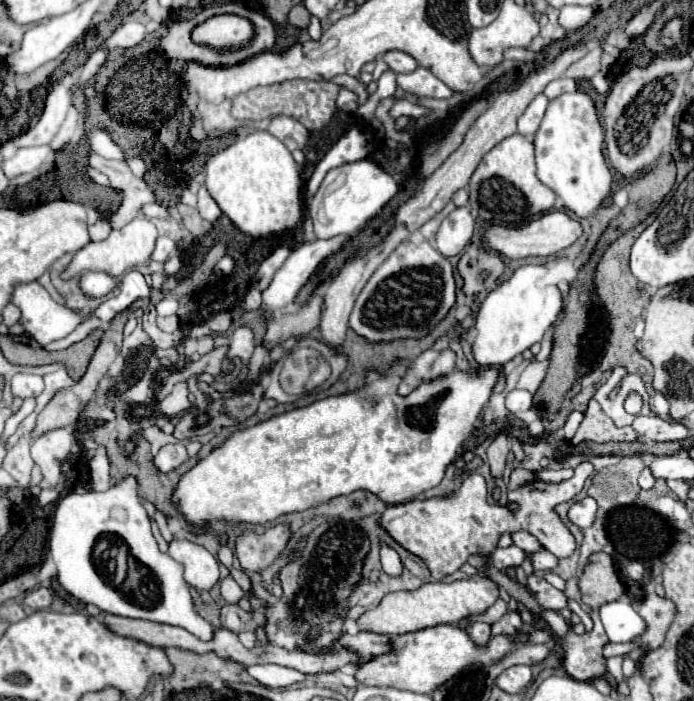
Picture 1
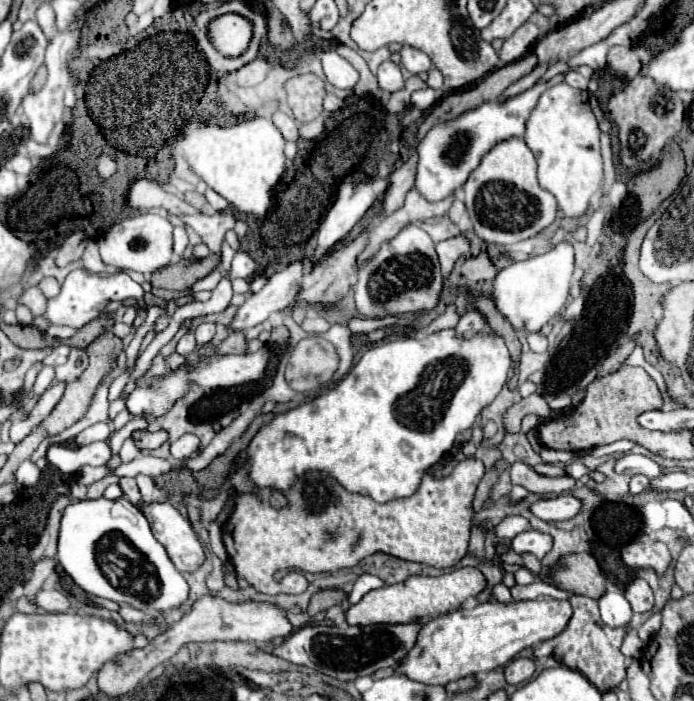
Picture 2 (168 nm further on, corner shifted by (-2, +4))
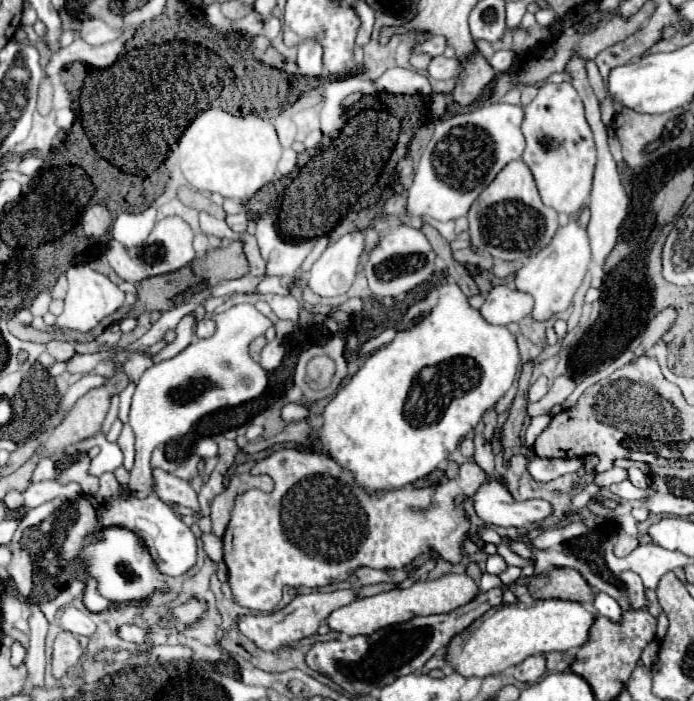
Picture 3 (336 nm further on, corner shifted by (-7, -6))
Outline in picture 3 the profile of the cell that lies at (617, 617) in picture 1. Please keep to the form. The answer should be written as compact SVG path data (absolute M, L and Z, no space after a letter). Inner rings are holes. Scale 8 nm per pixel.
M597 592L595 602L593 602L593 608L595 608L601 616L609 618L609 620L615 622L615 624L617 624L619 620L623 620L623 608L619 606L619 602L617 602L615 598L611 598L608 594Z

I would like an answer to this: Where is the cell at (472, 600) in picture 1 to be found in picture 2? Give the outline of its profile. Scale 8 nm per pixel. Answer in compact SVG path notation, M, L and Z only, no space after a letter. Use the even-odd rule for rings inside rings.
M454 568L452 572L440 576L410 576L406 582L382 586L370 590L358 604L350 604L344 610L346 622L350 626L370 626L370 624L402 624L414 620L430 620L440 614L454 612L462 606L468 596L476 596L486 586L486 580L478 568Z

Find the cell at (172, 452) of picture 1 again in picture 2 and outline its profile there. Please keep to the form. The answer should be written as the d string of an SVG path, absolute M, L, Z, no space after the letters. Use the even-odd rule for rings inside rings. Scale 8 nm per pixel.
M188 433L184 434L182 438L178 438L176 442L172 442L170 452L172 452L172 458L174 460L184 460L184 458L190 458L198 448L200 448L198 436Z

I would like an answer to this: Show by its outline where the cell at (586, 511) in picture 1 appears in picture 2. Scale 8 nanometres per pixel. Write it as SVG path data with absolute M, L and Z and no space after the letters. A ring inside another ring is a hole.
M560 494L556 498L540 498L528 506L528 510L540 520L568 520L580 510L580 502L572 494Z

